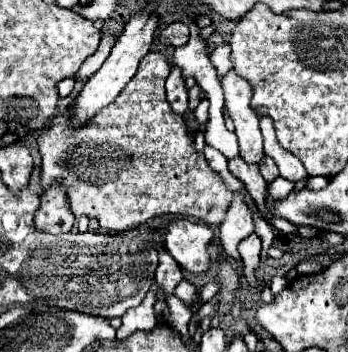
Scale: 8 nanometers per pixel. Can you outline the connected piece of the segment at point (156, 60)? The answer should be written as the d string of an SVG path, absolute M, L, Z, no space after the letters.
M149 52L141 58L137 74L125 90L105 106L85 128L69 128L69 108L59 112L47 126L45 134L37 138L41 154L41 192L47 192L55 182L63 184L69 196L69 210L75 218L87 216L99 220L107 232L123 232L161 216L191 216L199 222L219 226L231 206L233 192L225 186L221 176L211 170L205 156L195 150L193 134L185 116L175 114L165 98L165 80L171 72L167 58L159 52Z

